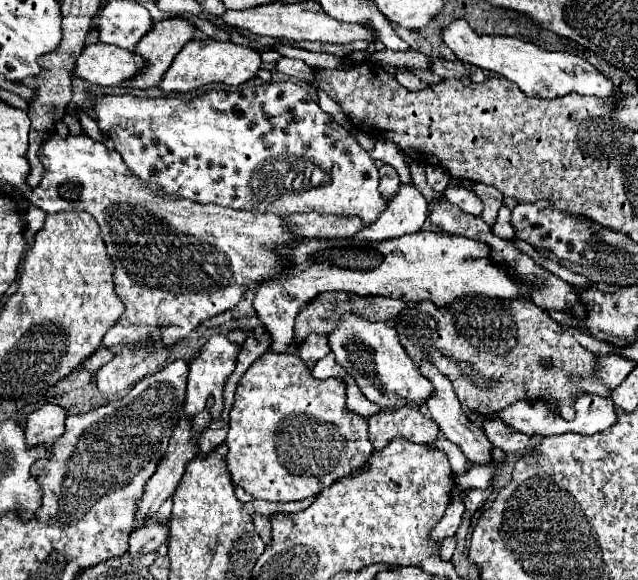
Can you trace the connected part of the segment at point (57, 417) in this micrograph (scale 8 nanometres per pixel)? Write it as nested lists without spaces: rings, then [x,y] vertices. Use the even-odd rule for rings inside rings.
[[[44,404],[28,416],[26,422],[26,446],[34,448],[40,444],[54,444],[62,436],[62,422],[66,420],[66,410],[56,404]]]

